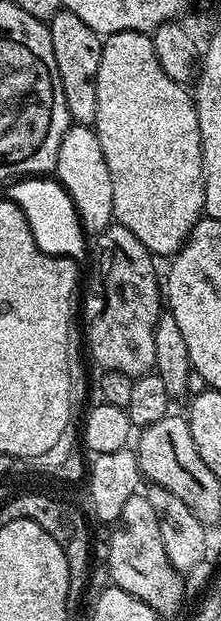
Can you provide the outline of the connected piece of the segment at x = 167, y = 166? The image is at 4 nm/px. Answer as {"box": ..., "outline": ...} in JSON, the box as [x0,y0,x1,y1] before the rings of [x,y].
{"box":[95,31,205,258],"outline":[[[135,31],[110,33],[104,38],[97,94],[99,111],[95,128],[99,147],[103,147],[103,159],[107,159],[107,171],[111,171],[111,195],[116,224],[127,227],[127,231],[131,231],[131,235],[135,235],[135,239],[139,239],[139,243],[143,243],[150,254],[158,258],[172,258],[185,246],[189,232],[196,227],[205,211],[203,159],[194,98],[186,86],[175,83],[175,79],[171,79],[171,75],[159,67],[152,36]]]}

